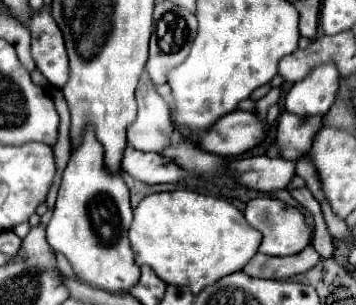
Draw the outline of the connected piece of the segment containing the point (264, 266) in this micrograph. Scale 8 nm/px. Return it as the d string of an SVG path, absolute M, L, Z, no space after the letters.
M307 246L303 252L295 254L295 256L287 256L287 258L275 258L275 256L263 256L263 254L255 254L251 258L249 264L245 264L243 272L253 276L253 278L273 278L273 280L281 280L281 278L291 278L295 274L307 272L309 268L313 268L319 262L319 254L315 252L315 248Z

